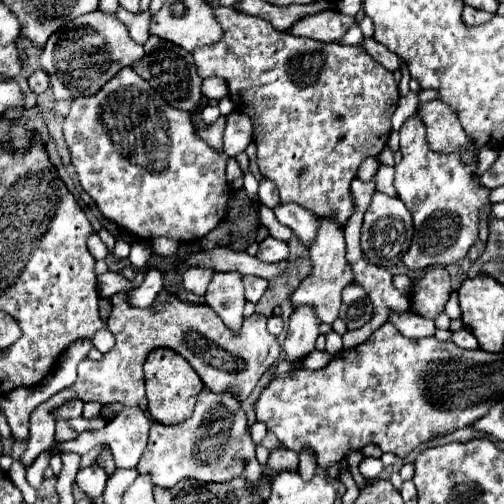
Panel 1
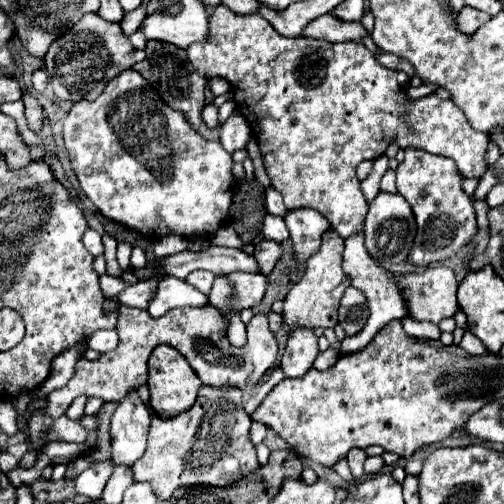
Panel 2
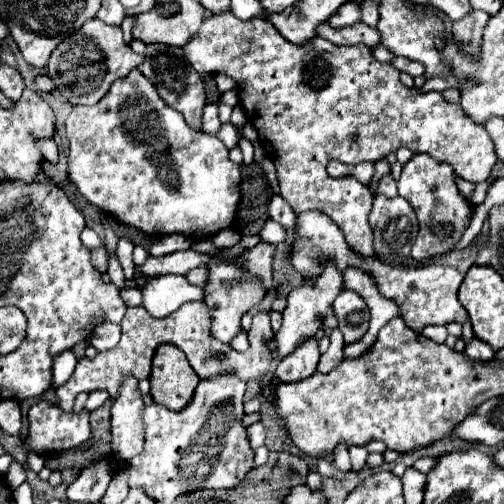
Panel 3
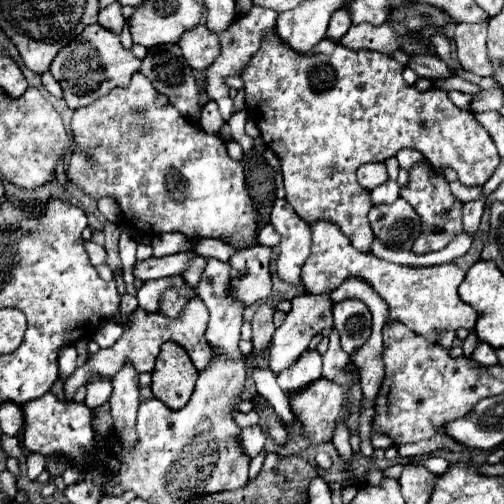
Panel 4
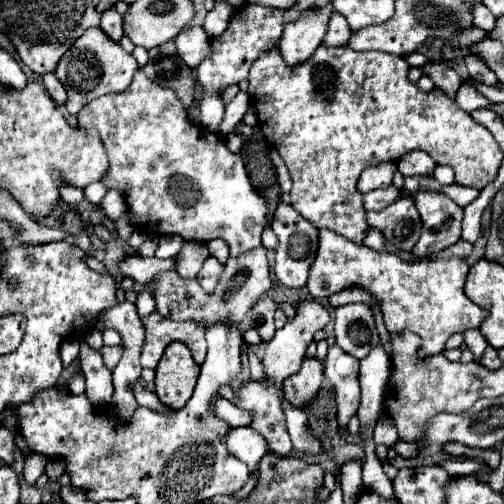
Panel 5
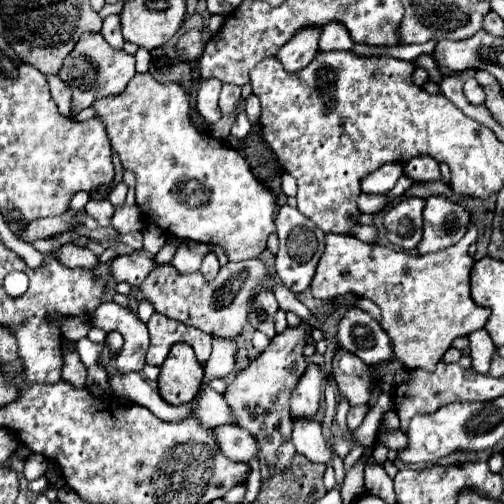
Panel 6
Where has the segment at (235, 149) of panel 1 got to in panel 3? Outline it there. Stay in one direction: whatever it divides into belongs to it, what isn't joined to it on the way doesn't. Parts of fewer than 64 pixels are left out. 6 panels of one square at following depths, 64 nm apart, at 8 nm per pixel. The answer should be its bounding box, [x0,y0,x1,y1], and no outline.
[216,122,242,150]

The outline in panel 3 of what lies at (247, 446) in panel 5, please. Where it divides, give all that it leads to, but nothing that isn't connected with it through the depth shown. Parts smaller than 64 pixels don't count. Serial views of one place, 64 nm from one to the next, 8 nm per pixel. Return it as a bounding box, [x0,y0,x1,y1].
[248,422,266,450]

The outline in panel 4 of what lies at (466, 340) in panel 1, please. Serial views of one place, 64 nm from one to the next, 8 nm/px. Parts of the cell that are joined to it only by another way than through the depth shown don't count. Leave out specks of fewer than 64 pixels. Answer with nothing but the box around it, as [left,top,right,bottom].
[470,342,498,366]

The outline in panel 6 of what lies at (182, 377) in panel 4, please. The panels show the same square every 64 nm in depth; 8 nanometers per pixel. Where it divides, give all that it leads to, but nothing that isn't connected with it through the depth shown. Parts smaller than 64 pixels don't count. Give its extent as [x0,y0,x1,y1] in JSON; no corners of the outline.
[158,342,202,406]

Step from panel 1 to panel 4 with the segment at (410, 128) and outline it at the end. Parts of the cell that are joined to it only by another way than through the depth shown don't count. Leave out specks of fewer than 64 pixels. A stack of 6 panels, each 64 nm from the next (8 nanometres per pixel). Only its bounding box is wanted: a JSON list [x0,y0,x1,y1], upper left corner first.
[400,160,464,254]

